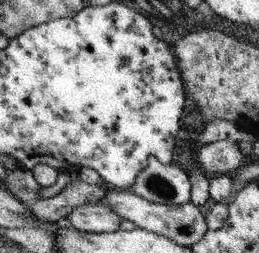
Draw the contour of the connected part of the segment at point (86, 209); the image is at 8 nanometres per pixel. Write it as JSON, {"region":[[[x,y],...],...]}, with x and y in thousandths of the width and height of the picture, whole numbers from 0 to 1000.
{"region":[[[363,802],[290,822],[263,854],[270,897],[344,921],[436,921],[459,909],[467,854],[413,806]]]}

